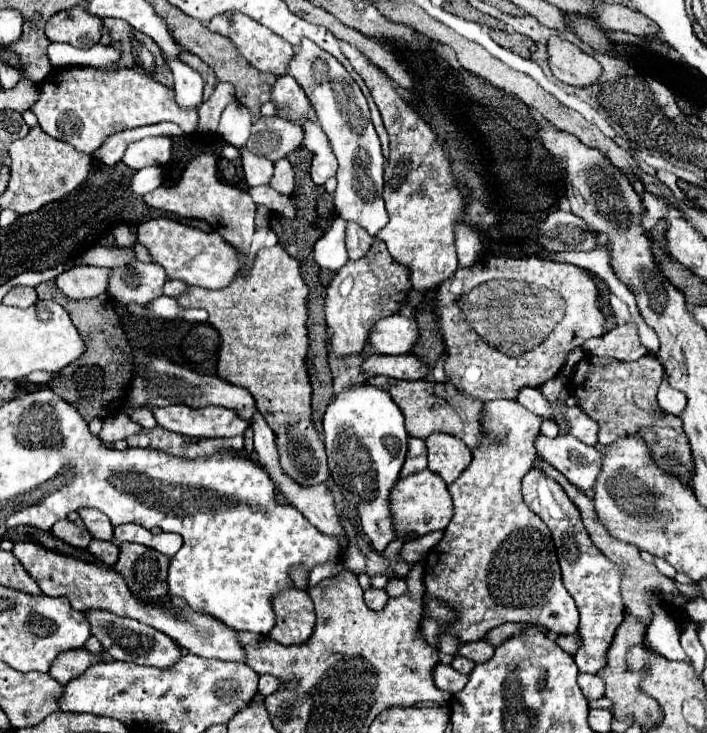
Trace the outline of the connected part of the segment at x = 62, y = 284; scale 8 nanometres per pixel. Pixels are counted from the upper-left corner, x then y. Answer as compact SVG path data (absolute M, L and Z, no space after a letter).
M78 266L68 272L62 272L56 276L56 286L62 294L82 300L82 298L94 298L108 290L112 270L100 268L100 266Z

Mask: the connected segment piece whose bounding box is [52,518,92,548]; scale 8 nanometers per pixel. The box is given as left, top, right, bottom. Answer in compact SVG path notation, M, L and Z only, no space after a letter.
M66 518L60 520L60 522L56 522L56 524L52 526L52 534L54 534L56 538L60 538L60 540L72 544L72 546L80 546L80 548L86 548L86 546L90 544L90 540L92 540L92 536L90 536L88 530L78 528L74 522L70 522L70 520L66 520Z

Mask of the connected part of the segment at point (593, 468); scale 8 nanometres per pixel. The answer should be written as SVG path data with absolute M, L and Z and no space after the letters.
M540 434L536 440L536 452L582 492L592 492L596 486L604 458L596 448L572 438L570 434L560 434L556 438Z

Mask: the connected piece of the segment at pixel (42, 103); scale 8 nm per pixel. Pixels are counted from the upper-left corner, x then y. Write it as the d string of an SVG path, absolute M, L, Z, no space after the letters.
M62 66L40 84L40 96L30 110L46 134L72 144L84 154L92 154L108 134L158 122L174 122L184 132L194 132L198 112L184 110L174 100L174 90L154 82L134 68L104 70L94 66Z

